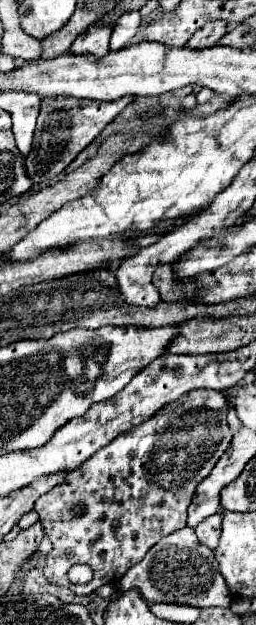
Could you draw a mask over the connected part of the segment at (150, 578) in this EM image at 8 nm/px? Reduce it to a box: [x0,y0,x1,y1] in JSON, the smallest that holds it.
[118,526,232,608]

